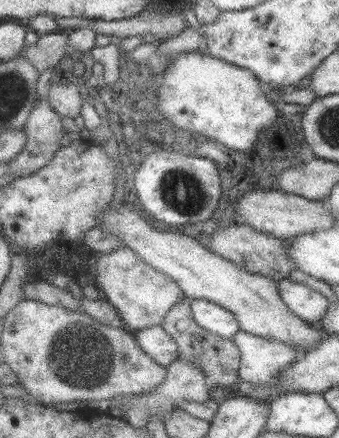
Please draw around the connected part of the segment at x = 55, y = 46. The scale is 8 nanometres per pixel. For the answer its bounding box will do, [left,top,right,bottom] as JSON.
[18,31,69,73]

